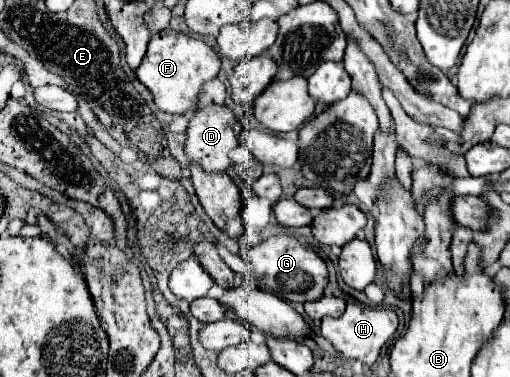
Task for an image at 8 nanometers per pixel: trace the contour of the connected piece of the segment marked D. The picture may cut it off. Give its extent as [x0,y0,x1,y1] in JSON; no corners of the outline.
[186,105,238,171]

